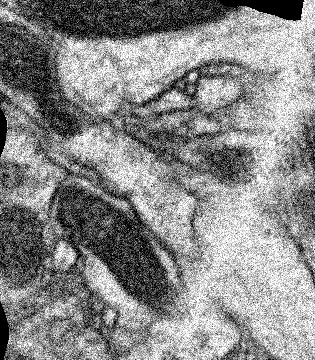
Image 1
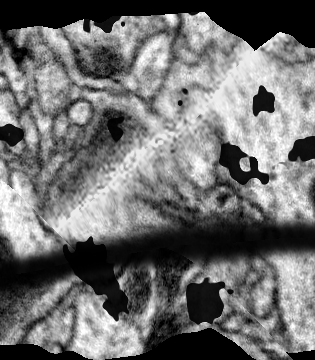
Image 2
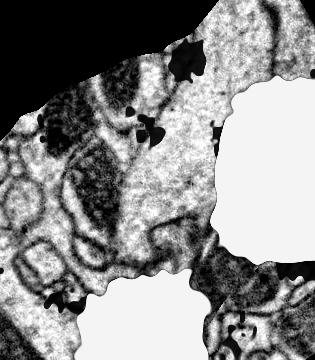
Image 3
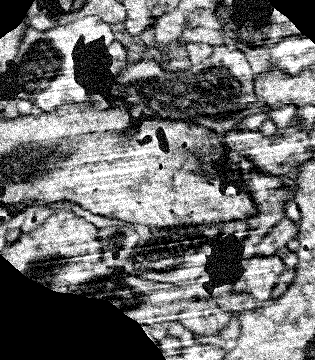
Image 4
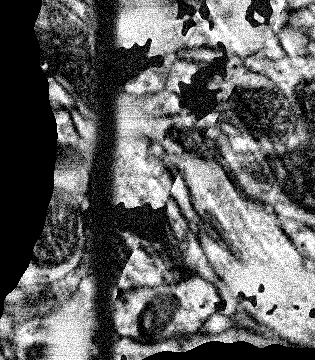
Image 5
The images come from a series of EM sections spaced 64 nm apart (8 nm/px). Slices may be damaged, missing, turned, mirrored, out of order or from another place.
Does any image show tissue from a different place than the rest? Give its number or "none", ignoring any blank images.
none

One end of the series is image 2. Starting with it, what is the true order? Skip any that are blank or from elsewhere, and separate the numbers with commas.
2, 4, 3, 1, 5

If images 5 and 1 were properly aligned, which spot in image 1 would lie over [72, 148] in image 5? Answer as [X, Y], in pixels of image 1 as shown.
[34, 170]

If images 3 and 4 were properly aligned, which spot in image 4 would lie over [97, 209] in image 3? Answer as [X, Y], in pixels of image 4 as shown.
[195, 239]

